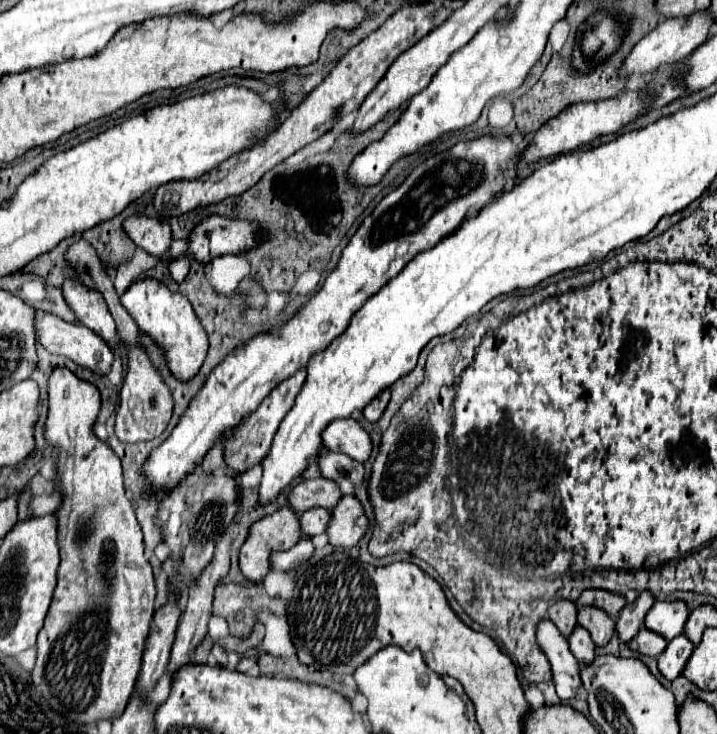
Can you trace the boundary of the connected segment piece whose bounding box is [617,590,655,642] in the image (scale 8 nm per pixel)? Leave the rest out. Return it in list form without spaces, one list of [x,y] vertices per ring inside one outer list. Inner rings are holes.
[[[645,590],[645,594],[639,594],[633,602],[629,602],[621,610],[619,622],[617,622],[617,632],[621,642],[629,642],[645,626],[645,614],[651,610],[653,604],[655,604],[653,594]]]

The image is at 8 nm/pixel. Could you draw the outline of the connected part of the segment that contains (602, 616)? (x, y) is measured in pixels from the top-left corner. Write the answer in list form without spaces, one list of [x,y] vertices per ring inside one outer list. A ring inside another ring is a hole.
[[[581,606],[577,622],[589,630],[589,634],[597,646],[605,646],[615,628],[615,622],[609,618],[609,614],[605,614],[605,610],[601,610],[597,606]]]

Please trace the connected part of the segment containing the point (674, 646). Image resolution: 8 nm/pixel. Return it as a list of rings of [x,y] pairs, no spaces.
[[[685,634],[669,640],[665,652],[657,660],[661,674],[667,680],[675,680],[683,672],[685,662],[689,660],[689,654],[693,652],[693,648],[695,648],[695,644],[689,642],[689,638],[685,638]]]

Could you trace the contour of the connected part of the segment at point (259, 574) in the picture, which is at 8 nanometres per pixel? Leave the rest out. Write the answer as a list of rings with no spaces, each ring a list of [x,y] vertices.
[[[285,506],[277,512],[273,512],[271,516],[265,516],[263,520],[259,520],[255,526],[251,526],[251,532],[249,532],[245,544],[241,546],[241,554],[239,554],[239,566],[247,580],[261,582],[271,570],[271,556],[275,552],[285,552],[299,542],[301,524],[297,522],[297,518],[299,518],[299,514],[293,508]]]

